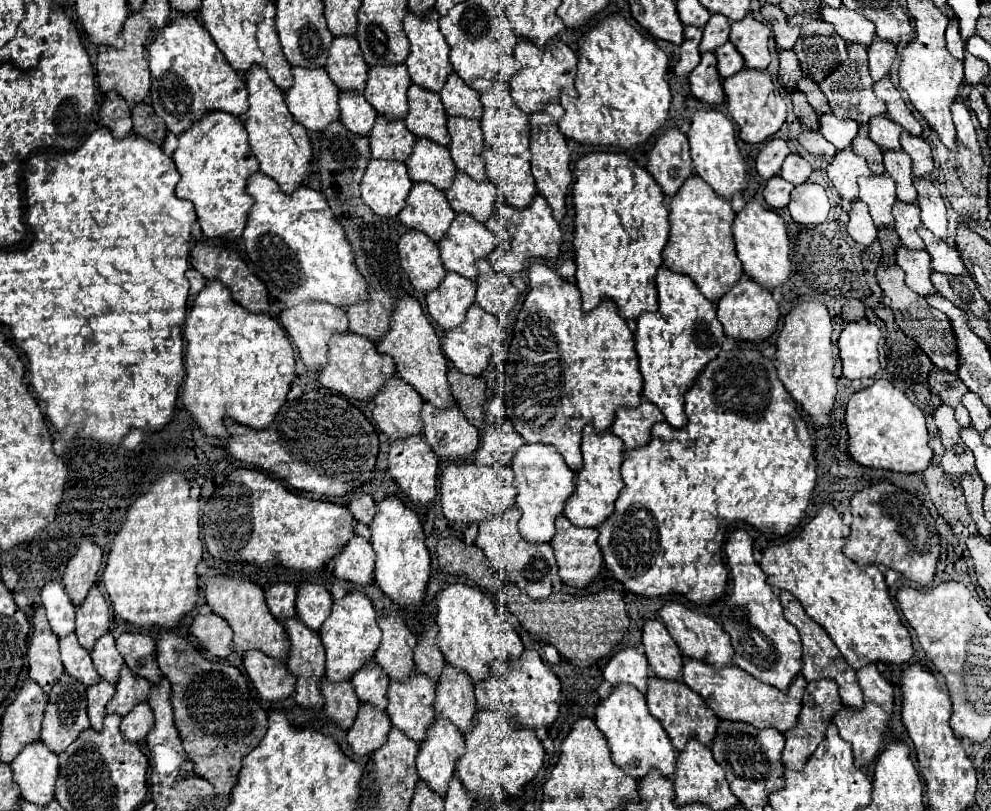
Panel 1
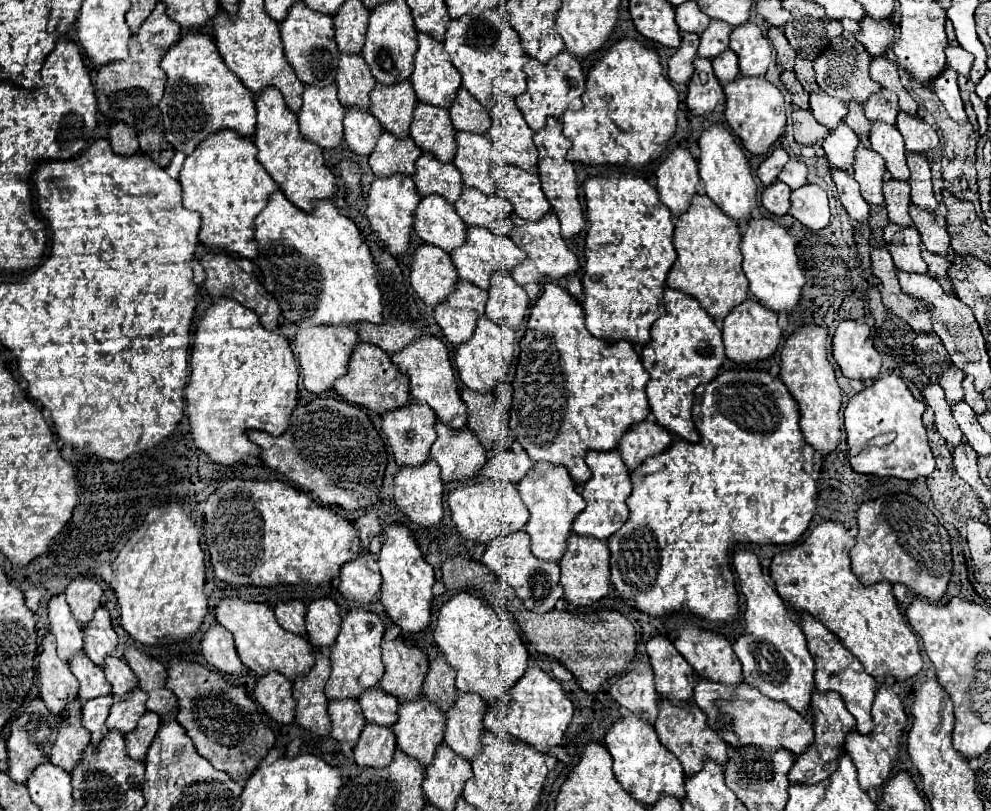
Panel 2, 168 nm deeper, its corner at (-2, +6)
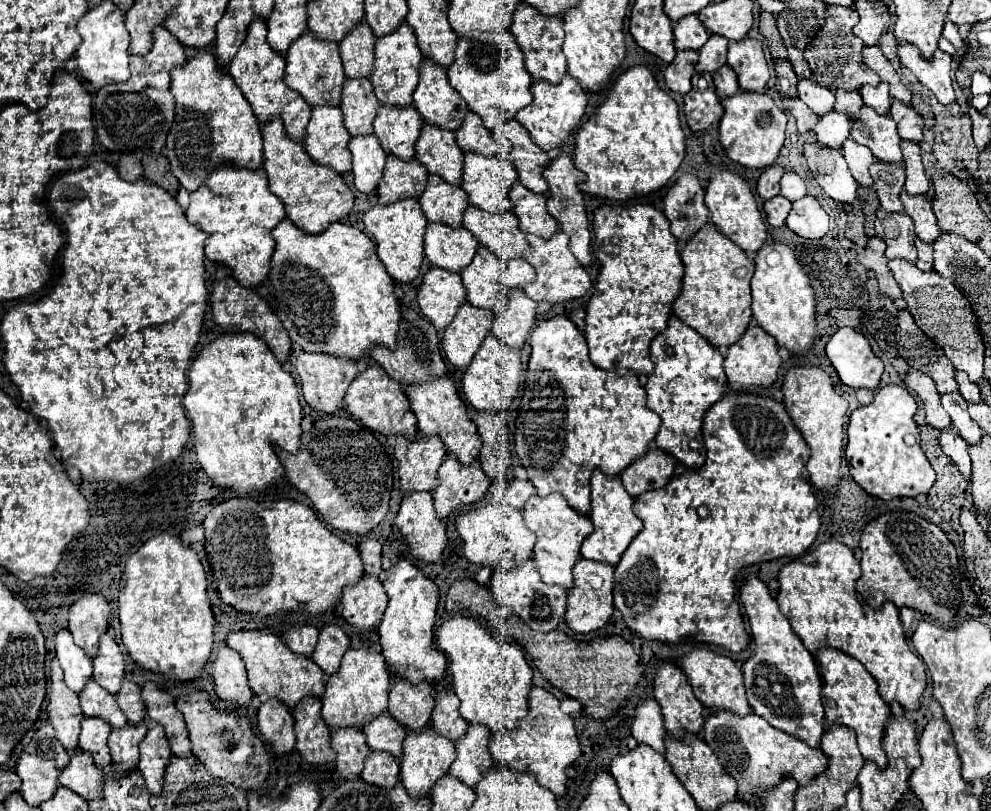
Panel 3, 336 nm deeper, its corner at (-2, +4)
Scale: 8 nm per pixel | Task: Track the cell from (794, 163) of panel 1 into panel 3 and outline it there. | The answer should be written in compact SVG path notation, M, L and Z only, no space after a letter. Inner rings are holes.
M787 171L787 173L783 175L783 179L781 179L781 195L787 197L789 201L797 201L797 199L801 199L805 193L807 193L807 189L805 189L803 179L801 179L797 173Z

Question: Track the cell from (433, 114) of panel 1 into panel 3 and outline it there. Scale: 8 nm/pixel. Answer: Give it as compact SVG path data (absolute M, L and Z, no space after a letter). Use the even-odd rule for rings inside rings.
M423 125L421 137L415 145L415 159L419 159L429 175L439 175L451 185L461 185L463 179L463 151L455 141L455 133Z

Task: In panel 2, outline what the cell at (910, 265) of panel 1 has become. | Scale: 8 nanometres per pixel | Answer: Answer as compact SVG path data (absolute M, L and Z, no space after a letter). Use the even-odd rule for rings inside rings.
M889 223L883 235L889 253L899 271L905 273L927 273L927 263L921 257L921 235L915 227L899 227Z

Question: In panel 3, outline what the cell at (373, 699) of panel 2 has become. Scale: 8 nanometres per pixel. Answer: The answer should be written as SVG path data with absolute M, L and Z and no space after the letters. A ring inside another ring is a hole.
M379 715L379 719L373 719L363 733L367 735L367 745L373 751L387 751L395 759L403 755L403 739L405 729L391 719L391 715Z

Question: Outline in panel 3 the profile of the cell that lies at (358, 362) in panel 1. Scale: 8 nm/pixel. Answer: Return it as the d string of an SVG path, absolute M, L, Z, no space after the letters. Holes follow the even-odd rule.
M369 361L367 371L359 373L353 383L349 385L349 391L345 395L345 405L347 411L353 419L361 421L367 429L381 433L381 435L403 435L405 439L415 439L417 437L417 419L409 407L409 399L399 383L387 377L379 365Z

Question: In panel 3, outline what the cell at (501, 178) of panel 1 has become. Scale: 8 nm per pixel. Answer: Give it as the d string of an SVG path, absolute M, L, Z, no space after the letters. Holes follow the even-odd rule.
M515 183L511 189L511 201L515 203L515 215L519 217L519 229L541 239L551 239L559 227L557 221L547 211L545 195L527 191L521 183Z

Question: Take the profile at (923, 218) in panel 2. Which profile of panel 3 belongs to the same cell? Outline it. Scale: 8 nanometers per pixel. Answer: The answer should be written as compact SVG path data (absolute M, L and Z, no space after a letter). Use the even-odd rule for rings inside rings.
M901 191L899 199L905 207L905 213L915 223L917 237L927 243L933 243L933 239L939 237L939 227L937 227L937 219L933 215L929 197L927 195L909 195L907 191Z

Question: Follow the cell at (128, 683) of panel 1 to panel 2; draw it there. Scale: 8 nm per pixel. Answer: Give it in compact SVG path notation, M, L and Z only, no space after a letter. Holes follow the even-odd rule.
M139 685L133 687L125 699L119 699L111 705L111 713L107 717L107 727L119 729L121 733L129 733L131 729L135 729L137 719L145 711L145 701L147 701L147 693L143 693L143 689Z

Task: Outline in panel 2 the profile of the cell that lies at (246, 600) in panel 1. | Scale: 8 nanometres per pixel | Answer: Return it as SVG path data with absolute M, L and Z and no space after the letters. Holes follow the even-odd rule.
M223 597L219 605L215 607L215 619L233 633L235 647L241 661L257 675L263 675L275 669L283 673L287 679L295 679L297 675L307 673L315 663L313 653L311 653L311 643L297 633L285 631L277 623L273 609L265 603L245 601L241 597Z

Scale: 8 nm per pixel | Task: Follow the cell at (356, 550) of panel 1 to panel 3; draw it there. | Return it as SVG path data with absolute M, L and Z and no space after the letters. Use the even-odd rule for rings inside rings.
M365 575L359 583L343 589L341 605L345 621L359 633L369 633L383 621L387 593L375 577Z

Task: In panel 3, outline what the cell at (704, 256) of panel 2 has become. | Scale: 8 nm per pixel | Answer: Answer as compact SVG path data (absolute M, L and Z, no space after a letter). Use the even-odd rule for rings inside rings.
M707 223L681 251L685 265L683 289L673 303L673 315L695 329L715 347L731 347L751 323L751 277L753 263L713 223Z

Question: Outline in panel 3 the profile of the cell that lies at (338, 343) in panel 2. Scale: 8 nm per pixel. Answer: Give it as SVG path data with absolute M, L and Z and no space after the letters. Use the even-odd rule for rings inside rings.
M297 353L295 363L299 381L301 381L301 393L305 403L323 415L335 415L343 407L343 397L351 385L351 381L357 377L359 367L357 363L351 363L347 359L331 359L331 355L319 355L319 353Z

